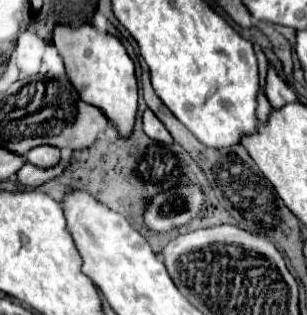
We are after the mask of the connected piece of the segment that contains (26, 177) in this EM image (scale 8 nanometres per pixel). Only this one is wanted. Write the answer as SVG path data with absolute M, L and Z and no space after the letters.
M64 158L64 160L60 160L58 162L58 166L52 166L50 170L46 170L46 168L34 168L32 164L24 164L22 168L20 168L20 172L18 172L18 180L20 180L20 184L22 186L30 186L30 188L36 188L36 186L40 186L40 184L44 184L44 182L48 182L50 178L54 178L54 176L58 176L58 174L62 174L62 170L66 170L66 166L70 166L70 158Z

